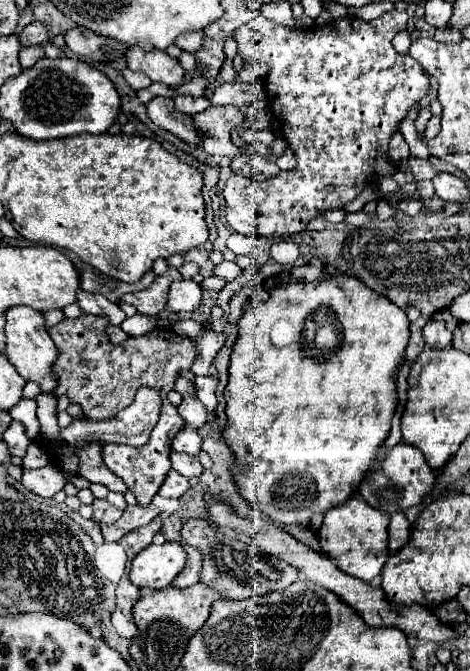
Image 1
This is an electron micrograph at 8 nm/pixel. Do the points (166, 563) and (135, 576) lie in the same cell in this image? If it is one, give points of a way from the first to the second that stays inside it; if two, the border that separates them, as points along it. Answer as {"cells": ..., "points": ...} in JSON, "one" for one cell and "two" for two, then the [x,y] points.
{"cells":"one","points":[[164,563]]}

